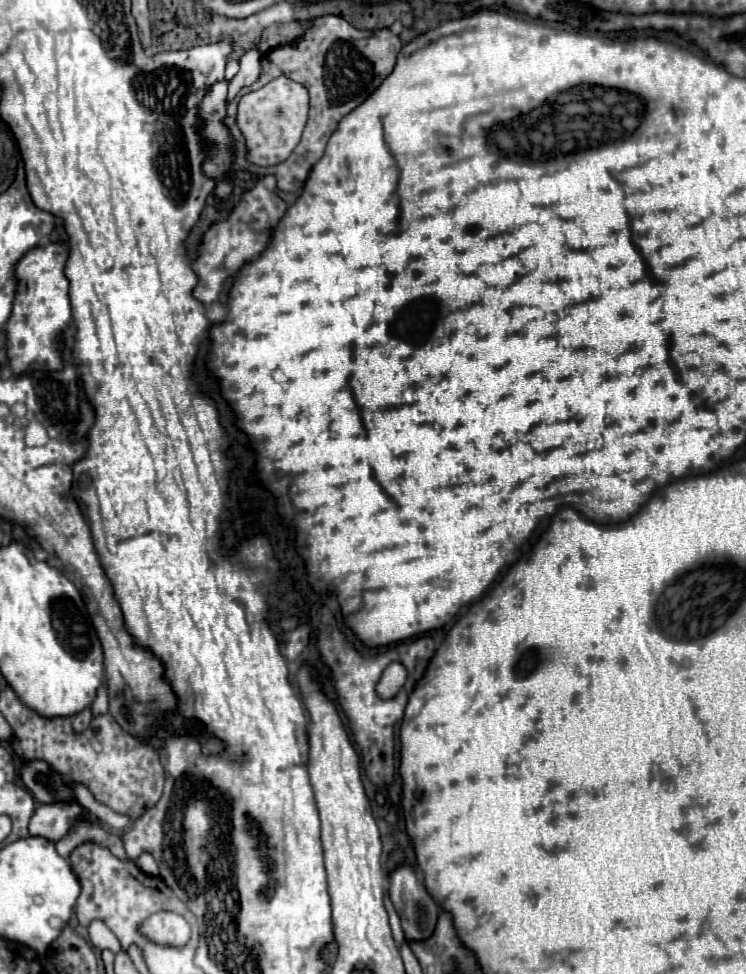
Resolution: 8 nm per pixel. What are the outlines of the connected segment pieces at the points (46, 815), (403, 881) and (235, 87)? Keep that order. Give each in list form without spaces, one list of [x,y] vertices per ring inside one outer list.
[[[54,802],[52,806],[40,806],[30,820],[30,836],[42,836],[50,842],[58,842],[72,830],[76,818],[90,818],[90,812],[78,802]]]
[[[396,866],[390,872],[390,900],[402,920],[406,940],[424,940],[438,920],[438,904],[410,866]]]
[[[248,50],[240,60],[240,72],[230,82],[228,100],[232,100],[242,88],[252,86],[256,82],[256,78],[260,78],[260,52]]]

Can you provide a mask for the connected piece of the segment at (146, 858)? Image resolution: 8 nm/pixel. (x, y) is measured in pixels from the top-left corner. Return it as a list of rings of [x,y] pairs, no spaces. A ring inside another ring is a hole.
[[[142,854],[138,858],[138,868],[148,876],[158,876],[158,864],[154,862],[154,858],[150,854]]]

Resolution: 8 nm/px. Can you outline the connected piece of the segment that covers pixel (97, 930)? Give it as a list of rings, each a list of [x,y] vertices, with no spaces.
[[[94,920],[90,926],[88,926],[88,932],[90,932],[90,942],[98,948],[98,950],[112,950],[114,954],[120,952],[120,944],[118,944],[118,938],[108,930],[108,926],[104,926],[104,922],[100,920]]]

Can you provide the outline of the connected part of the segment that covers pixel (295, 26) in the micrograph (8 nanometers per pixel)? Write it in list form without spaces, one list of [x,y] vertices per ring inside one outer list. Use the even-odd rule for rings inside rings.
[[[300,22],[274,24],[262,32],[260,50],[266,54],[266,52],[280,48],[280,46],[294,46],[302,36],[304,36],[304,28]]]

